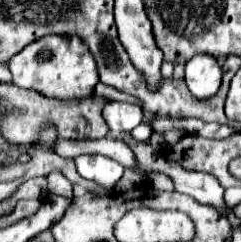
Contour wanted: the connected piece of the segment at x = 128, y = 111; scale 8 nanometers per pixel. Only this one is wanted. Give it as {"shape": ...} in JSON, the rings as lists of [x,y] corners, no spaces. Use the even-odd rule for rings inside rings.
{"shape":[[[107,101],[103,107],[103,119],[111,129],[111,135],[119,135],[131,131],[143,121],[143,109],[125,101]]]}

